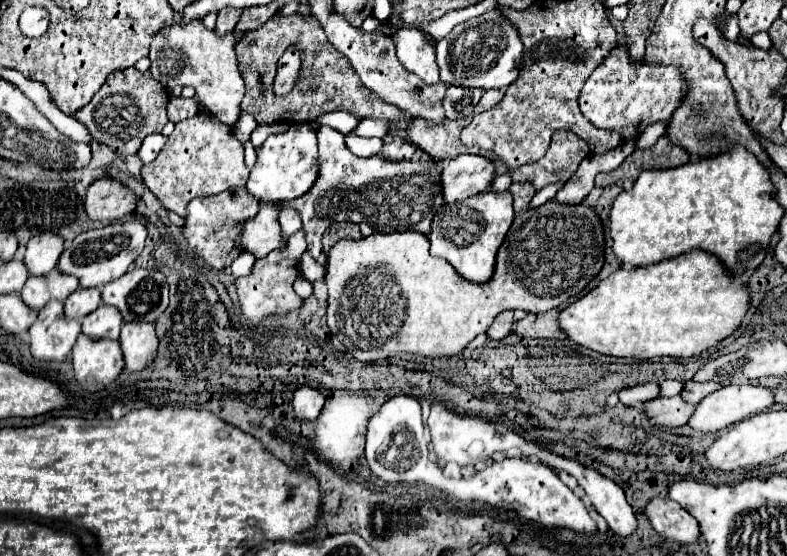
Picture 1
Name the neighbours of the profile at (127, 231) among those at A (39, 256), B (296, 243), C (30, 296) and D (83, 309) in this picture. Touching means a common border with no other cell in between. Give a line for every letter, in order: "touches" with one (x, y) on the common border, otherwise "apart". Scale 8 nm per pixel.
A: touches (60, 254)
B: apart
C: touches (69, 274)
D: touches (90, 287)

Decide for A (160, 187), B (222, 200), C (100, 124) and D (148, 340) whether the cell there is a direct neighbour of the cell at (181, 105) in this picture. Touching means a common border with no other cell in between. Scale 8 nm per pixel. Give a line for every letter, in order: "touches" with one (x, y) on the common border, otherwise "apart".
A: touches (188, 118)
B: apart
C: touches (166, 110)
D: apart

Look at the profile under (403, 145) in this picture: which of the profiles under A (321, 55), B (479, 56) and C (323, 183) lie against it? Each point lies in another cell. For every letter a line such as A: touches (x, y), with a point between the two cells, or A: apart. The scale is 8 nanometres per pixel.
A: touches (397, 135)
B: apart
C: touches (394, 159)

